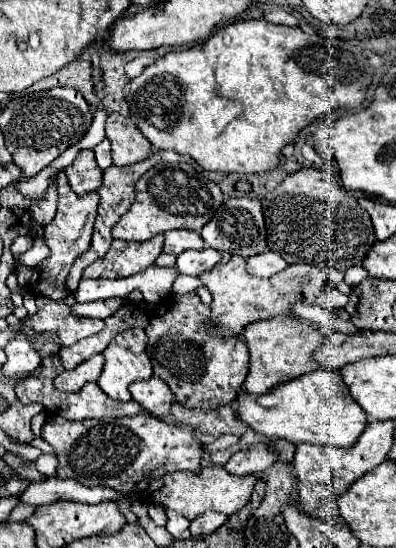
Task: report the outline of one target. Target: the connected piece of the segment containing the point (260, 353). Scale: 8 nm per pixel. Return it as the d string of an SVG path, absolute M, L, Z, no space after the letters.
M273 317L271 321L257 321L255 325L249 325L243 333L243 339L249 349L249 375L245 379L243 389L253 395L269 393L273 387L291 381L303 373L309 373L317 369L315 361L311 361L311 353L319 347L319 341L323 341L321 333L313 329L307 323L301 323L293 317Z

